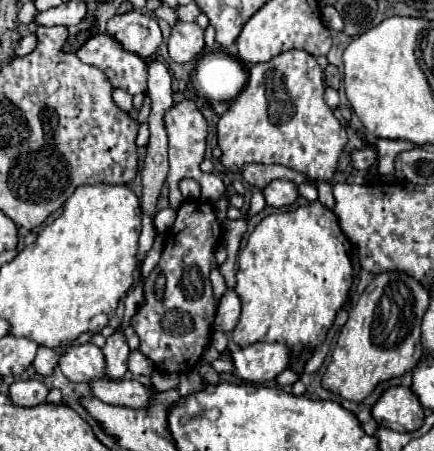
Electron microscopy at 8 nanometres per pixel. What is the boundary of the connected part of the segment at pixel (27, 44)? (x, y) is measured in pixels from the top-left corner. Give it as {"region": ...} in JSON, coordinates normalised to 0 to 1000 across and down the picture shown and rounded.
{"region":[[[69,75],[69,80],[51,84],[46,98],[37,102],[37,124],[60,124],[60,120],[69,120],[69,115],[83,106],[83,98],[88,98],[83,75]]]}

